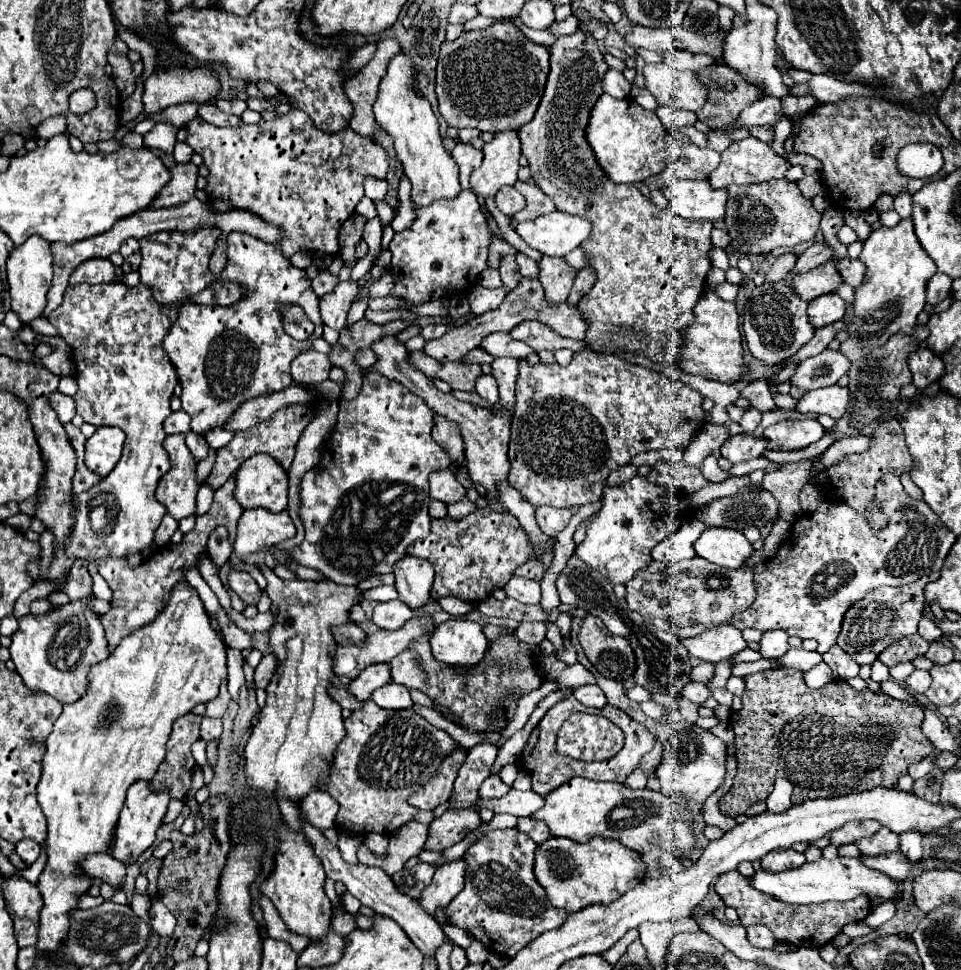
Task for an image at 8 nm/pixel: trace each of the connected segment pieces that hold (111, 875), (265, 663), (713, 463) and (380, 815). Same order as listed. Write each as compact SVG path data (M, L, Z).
M90 853L80 861L80 869L88 875L88 877L100 877L106 883L112 885L122 885L126 869L120 861L116 861L110 853Z
M264 655L262 661L260 661L260 665L258 665L256 671L254 671L254 683L256 683L256 687L266 689L266 685L268 685L270 679L272 679L274 667L276 667L276 657L274 657L274 655Z
M710 455L710 457L704 459L700 471L702 471L702 475L704 475L708 481L714 481L714 483L716 483L716 481L726 481L726 479L730 477L728 471L722 471L722 469L718 467L718 459L716 459L714 455Z
M372 699L354 711L344 725L348 735L336 749L336 767L332 767L332 779L324 787L340 803L336 827L356 835L370 831L392 835L418 815L420 809L412 807L408 797L438 773L440 763L458 743L412 709L382 709Z

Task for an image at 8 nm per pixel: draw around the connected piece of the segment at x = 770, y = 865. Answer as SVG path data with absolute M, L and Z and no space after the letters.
M776 849L770 851L764 859L762 859L762 869L764 871L772 871L772 873L780 873L786 869L794 869L806 863L804 853L798 853L794 849Z

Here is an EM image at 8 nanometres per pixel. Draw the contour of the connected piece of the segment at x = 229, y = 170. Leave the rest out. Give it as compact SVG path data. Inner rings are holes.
M290 109L286 115L280 115L270 123L242 123L240 127L216 127L196 117L188 123L188 145L202 155L204 165L210 169L208 193L212 193L216 199L216 205L212 207L218 207L220 201L226 201L228 205L224 207L248 209L266 221L280 225L284 229L282 251L288 257L296 251L322 251L328 255L338 253L340 227L350 215L354 215L354 207L364 197L364 177L374 175L384 179L388 171L388 155L380 145L374 143L374 139L360 137L352 129L332 135L322 133L300 109Z

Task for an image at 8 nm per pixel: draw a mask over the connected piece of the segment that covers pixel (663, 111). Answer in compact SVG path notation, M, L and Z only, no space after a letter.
M658 107L656 113L664 121L666 129L670 129L670 131L676 131L678 127L686 127L686 125L696 125L696 121L698 121L696 113L680 111L680 109L670 109L670 107Z

